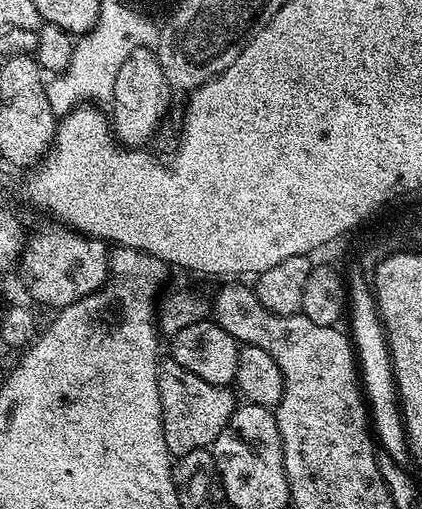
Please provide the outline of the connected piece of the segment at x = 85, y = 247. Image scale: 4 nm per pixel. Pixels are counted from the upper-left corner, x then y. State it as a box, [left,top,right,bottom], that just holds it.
[20,222,112,310]

